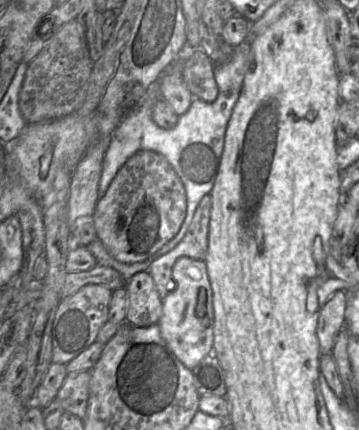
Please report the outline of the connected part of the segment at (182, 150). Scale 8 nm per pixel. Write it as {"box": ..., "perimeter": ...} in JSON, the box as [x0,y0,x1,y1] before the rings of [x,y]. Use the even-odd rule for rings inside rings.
{"box":[85,41,251,282],"perimeter":[[[245,41],[235,47],[234,54],[228,62],[215,64],[214,76],[218,86],[217,98],[213,102],[194,98],[188,111],[179,116],[177,124],[171,129],[159,127],[152,119],[153,105],[161,99],[157,85],[152,87],[149,95],[140,105],[127,111],[113,132],[110,145],[104,156],[98,200],[106,194],[112,180],[130,157],[138,151],[151,150],[163,155],[181,179],[187,197],[187,213],[178,233],[152,256],[141,262],[127,264],[117,261],[110,255],[103,243],[95,239],[85,247],[96,258],[98,265],[117,270],[127,282],[134,274],[149,271],[155,260],[171,251],[183,239],[201,199],[210,194],[213,189],[224,149],[227,125],[239,98],[245,74],[250,66],[251,56],[250,41]]]}

